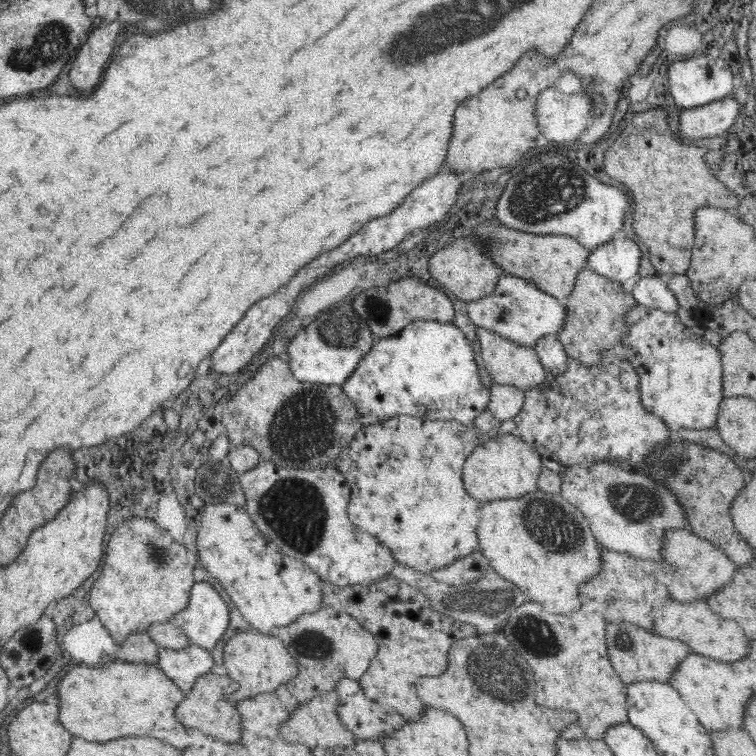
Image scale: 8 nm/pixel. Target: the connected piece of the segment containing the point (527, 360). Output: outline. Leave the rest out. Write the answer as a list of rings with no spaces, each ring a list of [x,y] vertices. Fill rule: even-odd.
[[[481,327],[477,328],[477,336],[480,339],[482,362],[493,383],[510,385],[526,392],[546,382],[546,378],[549,377],[548,371],[540,362],[534,349],[515,344]]]

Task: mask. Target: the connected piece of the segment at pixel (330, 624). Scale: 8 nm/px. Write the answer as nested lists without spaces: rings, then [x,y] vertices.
[[[324,606],[316,612],[298,616],[298,620],[294,620],[288,626],[275,629],[288,652],[298,663],[298,674],[288,682],[288,690],[299,703],[309,702],[314,696],[322,695],[328,690],[335,690],[336,680],[340,678],[359,681],[378,652],[376,637],[354,617],[334,612]]]

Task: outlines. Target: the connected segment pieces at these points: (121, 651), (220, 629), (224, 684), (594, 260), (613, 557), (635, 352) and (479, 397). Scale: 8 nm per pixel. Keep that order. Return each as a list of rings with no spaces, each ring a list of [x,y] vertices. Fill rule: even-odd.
[[[142,631],[132,632],[130,636],[124,638],[122,644],[116,646],[113,659],[156,664],[158,662],[158,648],[159,646],[150,635]]]
[[[195,568],[192,575],[194,586],[189,606],[171,620],[193,645],[212,651],[230,624],[228,606],[214,586],[208,583],[206,574]]]
[[[208,672],[196,679],[190,692],[185,692],[185,698],[178,704],[174,714],[187,728],[198,728],[206,735],[224,742],[238,743],[242,736],[242,717],[235,704],[226,698],[238,688],[238,682],[234,682],[228,675],[222,678],[215,672]]]
[[[631,239],[608,240],[589,253],[588,268],[613,280],[624,281],[638,273],[642,252]]]
[[[600,546],[600,559],[602,559],[602,572],[580,584],[580,594],[587,600],[594,600],[596,606],[602,609],[603,616],[610,622],[630,622],[654,631],[652,610],[664,605],[671,599],[670,592],[665,586],[655,581],[650,574],[638,568],[636,557],[626,553],[616,552]]]
[[[640,304],[625,314],[625,324],[629,336],[625,337],[618,347],[617,352],[627,354],[640,376],[640,399],[646,410],[660,417],[670,431],[670,439],[682,440],[680,428],[710,429],[716,428],[716,416],[720,402],[724,399],[722,394],[723,365],[721,354],[710,342],[706,341],[701,331],[686,328],[681,324],[678,314],[664,313],[658,309],[648,309]]]
[[[422,320],[408,324],[396,335],[376,339],[373,348],[358,362],[358,367],[342,388],[356,405],[358,421],[364,427],[405,415],[430,420],[458,420],[471,426],[490,402],[491,390],[482,384],[473,343],[452,323]]]

